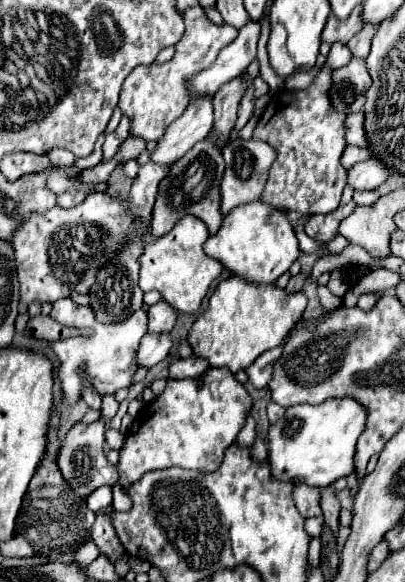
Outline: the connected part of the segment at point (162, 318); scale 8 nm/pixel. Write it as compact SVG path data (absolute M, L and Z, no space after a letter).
M165 301L151 305L147 315L149 315L149 333L171 331L175 325L175 319L177 319L177 311L171 309L171 305L167 305Z

